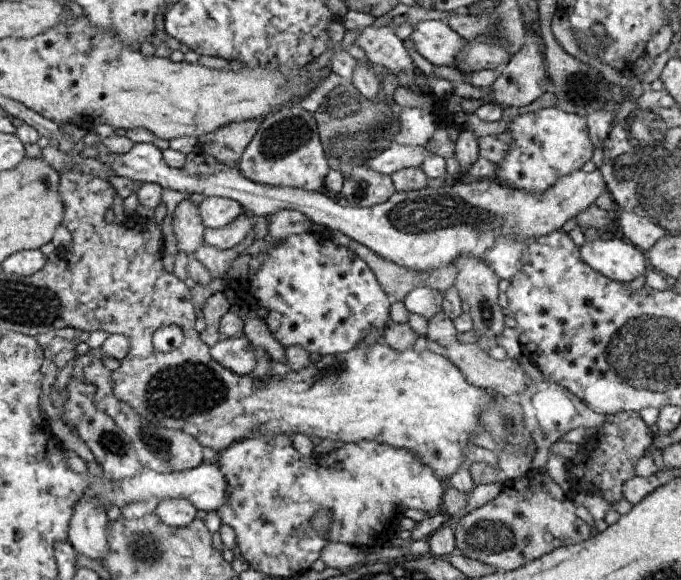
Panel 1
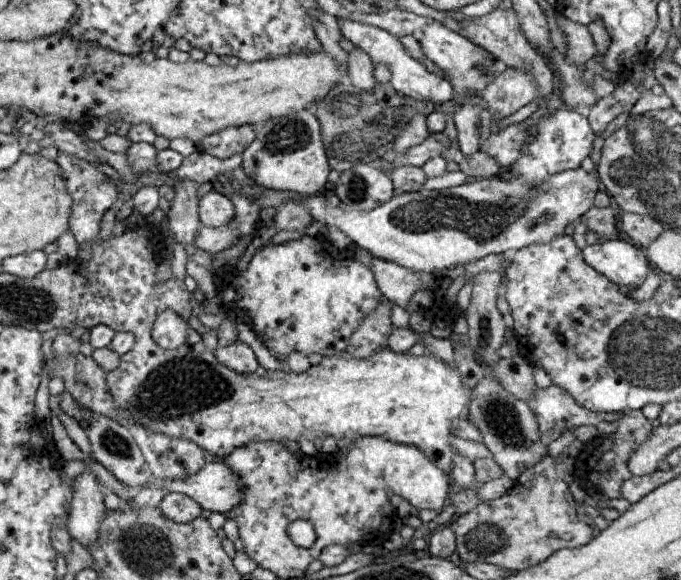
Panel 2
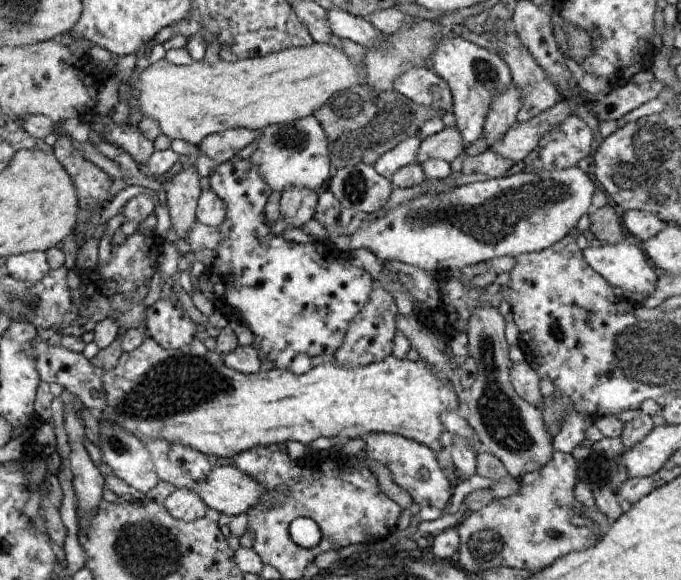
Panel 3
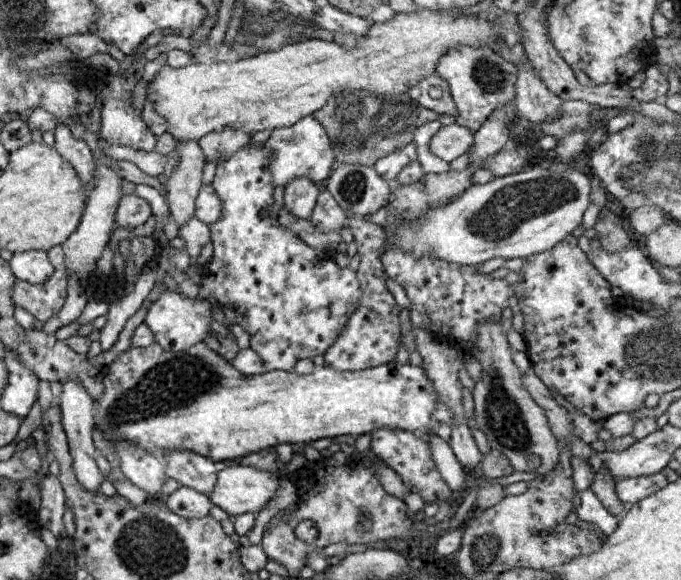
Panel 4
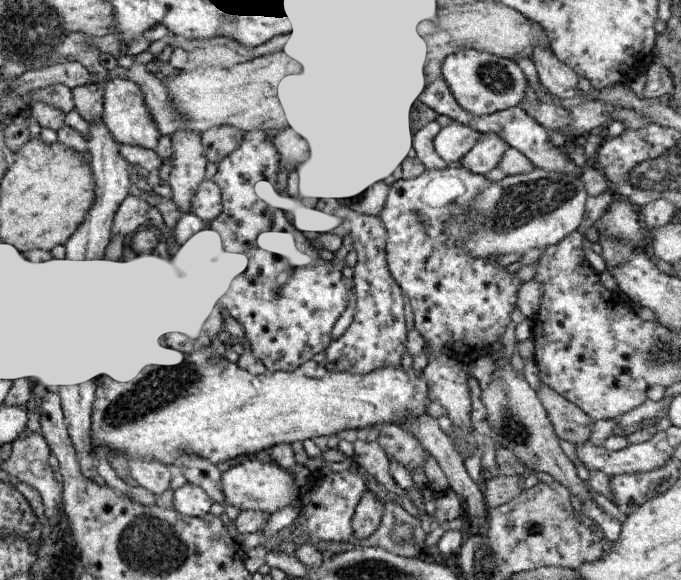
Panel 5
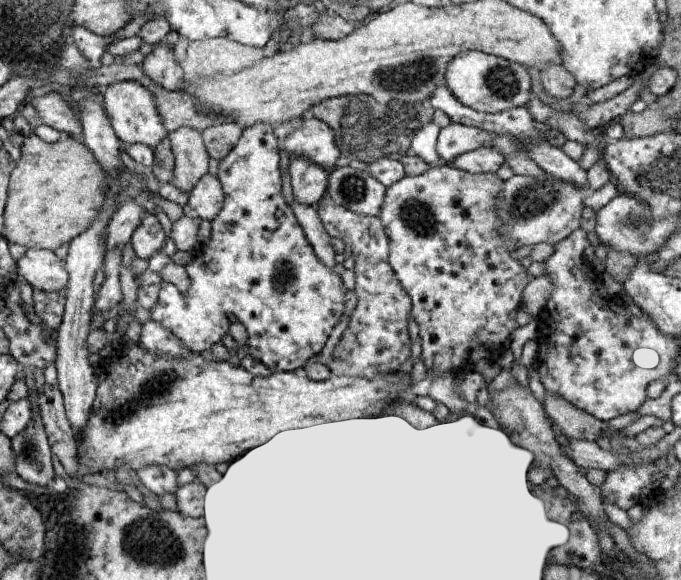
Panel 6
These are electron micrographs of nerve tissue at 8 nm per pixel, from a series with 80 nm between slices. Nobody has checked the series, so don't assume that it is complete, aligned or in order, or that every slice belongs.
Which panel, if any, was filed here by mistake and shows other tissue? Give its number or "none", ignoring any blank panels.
none

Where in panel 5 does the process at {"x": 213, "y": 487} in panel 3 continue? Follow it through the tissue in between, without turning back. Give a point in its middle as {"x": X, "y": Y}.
{"x": 260, "y": 485}

